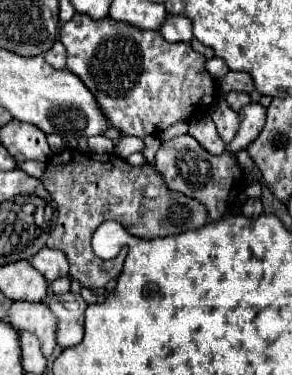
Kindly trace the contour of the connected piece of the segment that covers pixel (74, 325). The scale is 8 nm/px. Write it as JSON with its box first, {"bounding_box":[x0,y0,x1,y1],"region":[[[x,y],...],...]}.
{"bounding_box":[49,293,87,349],"region":[[[65,293],[65,295],[53,295],[49,307],[57,315],[57,329],[55,329],[57,345],[65,349],[81,343],[87,301],[81,295]]]}

